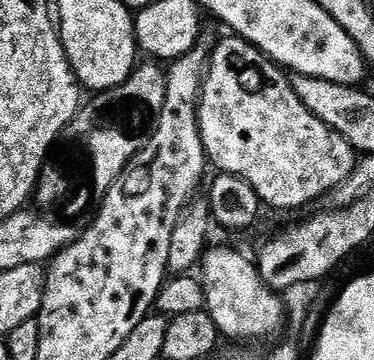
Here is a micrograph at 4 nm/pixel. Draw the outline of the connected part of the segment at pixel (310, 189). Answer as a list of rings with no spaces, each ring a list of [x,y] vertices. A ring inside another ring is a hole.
[[[222,43],[208,55],[208,62],[204,68],[202,76],[202,87],[198,93],[198,133],[200,141],[206,150],[206,158],[211,164],[218,166],[219,172],[234,175],[237,179],[243,179],[252,187],[263,204],[275,207],[278,211],[290,211],[293,207],[306,207],[313,199],[329,196],[334,187],[341,185],[356,166],[356,155],[351,147],[345,143],[338,135],[335,135],[329,127],[326,127],[316,116],[305,107],[299,96],[290,87],[285,87],[282,83],[277,83],[268,72],[262,71],[262,67],[254,59],[249,59],[246,55],[241,55],[230,43]]]

